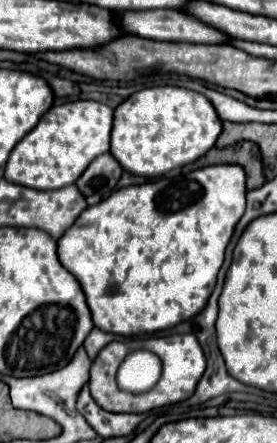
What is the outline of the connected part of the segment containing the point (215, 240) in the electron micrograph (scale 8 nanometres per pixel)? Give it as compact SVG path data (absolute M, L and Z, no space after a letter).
M216 164L216 166L206 166L200 170L194 170L190 174L172 174L172 176L162 176L158 180L140 184L140 186L126 186L120 188L116 192L112 192L106 200L102 200L98 206L90 206L84 210L84 214L80 214L80 218L66 230L64 238L58 240L58 256L60 262L64 266L68 266L68 270L76 276L76 280L80 282L84 294L86 294L86 302L92 310L92 320L94 326L104 330L104 332L112 332L118 336L138 336L138 334L154 334L166 328L172 328L184 320L194 318L196 314L200 314L216 286L216 276L218 270L224 262L224 252L226 246L234 234L234 228L238 224L238 220L242 218L246 208L246 174L240 166L236 164Z

